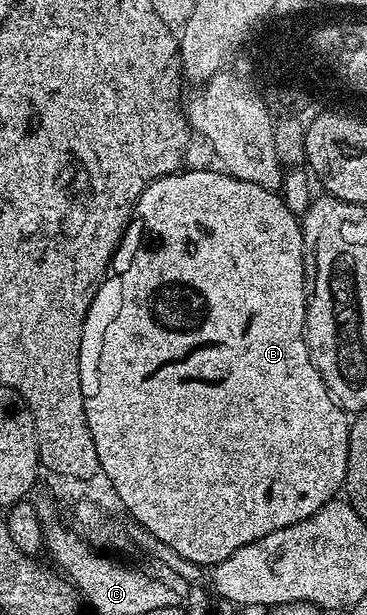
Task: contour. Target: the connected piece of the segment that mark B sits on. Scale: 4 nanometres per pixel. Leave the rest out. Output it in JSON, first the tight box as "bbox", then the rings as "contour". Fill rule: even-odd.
{"bbox":[83,169,351,569],"contour":[[[180,169],[173,175],[166,175],[160,179],[154,179],[141,193],[141,197],[135,202],[131,222],[127,225],[127,230],[123,233],[123,242],[115,251],[113,260],[113,271],[119,274],[119,308],[115,311],[115,316],[107,323],[107,328],[103,331],[103,340],[99,343],[99,376],[95,379],[95,392],[86,396],[83,408],[85,417],[89,425],[89,433],[93,437],[93,445],[97,449],[97,461],[102,478],[107,478],[111,482],[111,487],[115,490],[117,498],[123,502],[123,507],[136,519],[138,526],[147,530],[169,545],[174,552],[179,553],[186,561],[195,562],[197,565],[211,569],[216,563],[225,561],[237,549],[241,549],[250,543],[256,543],[261,537],[273,533],[277,529],[292,527],[295,523],[300,523],[309,518],[317,509],[321,509],[326,503],[331,502],[340,494],[347,478],[347,458],[349,457],[349,441],[351,440],[351,429],[349,426],[348,412],[344,411],[335,398],[329,393],[321,373],[313,365],[309,357],[307,348],[307,301],[309,298],[308,280],[303,280],[303,259],[305,263],[305,248],[303,245],[303,228],[300,220],[295,214],[283,204],[282,194],[271,190],[267,185],[253,185],[249,181],[241,181],[237,177],[228,175],[222,169],[215,171],[187,171]]]}

